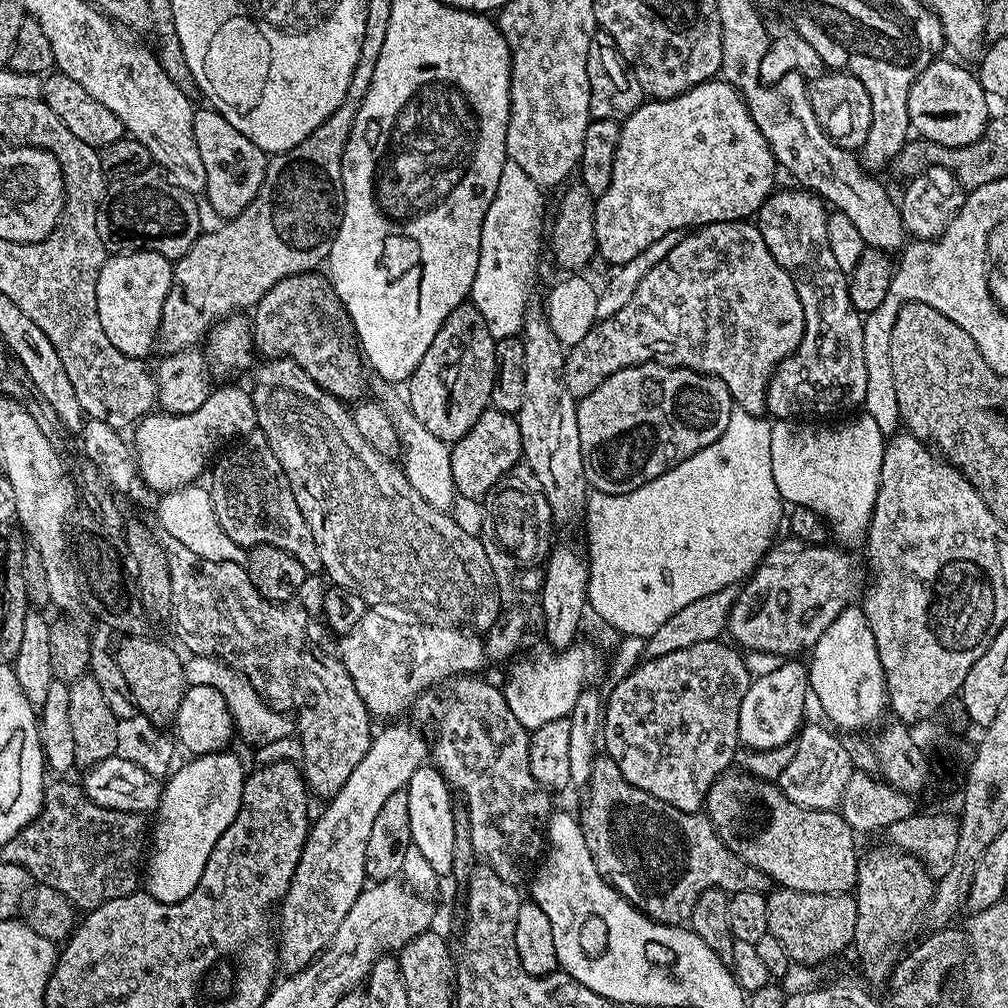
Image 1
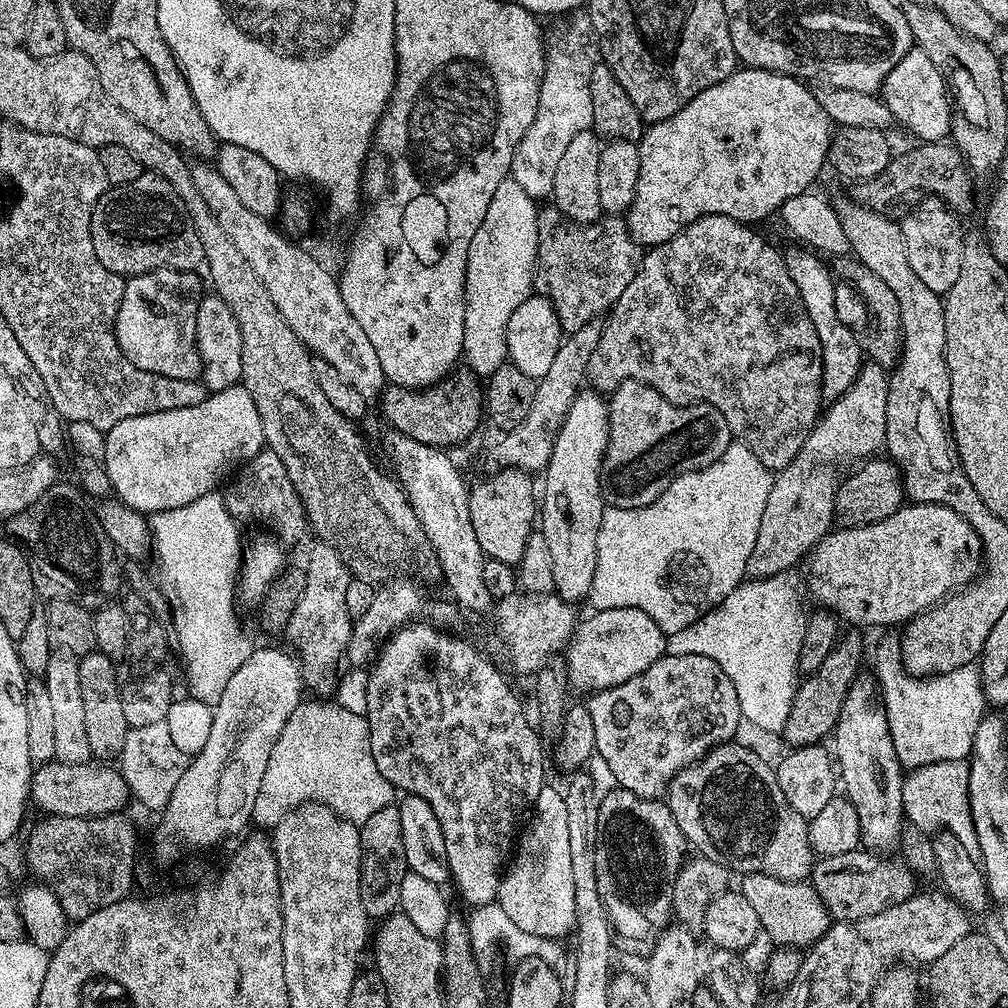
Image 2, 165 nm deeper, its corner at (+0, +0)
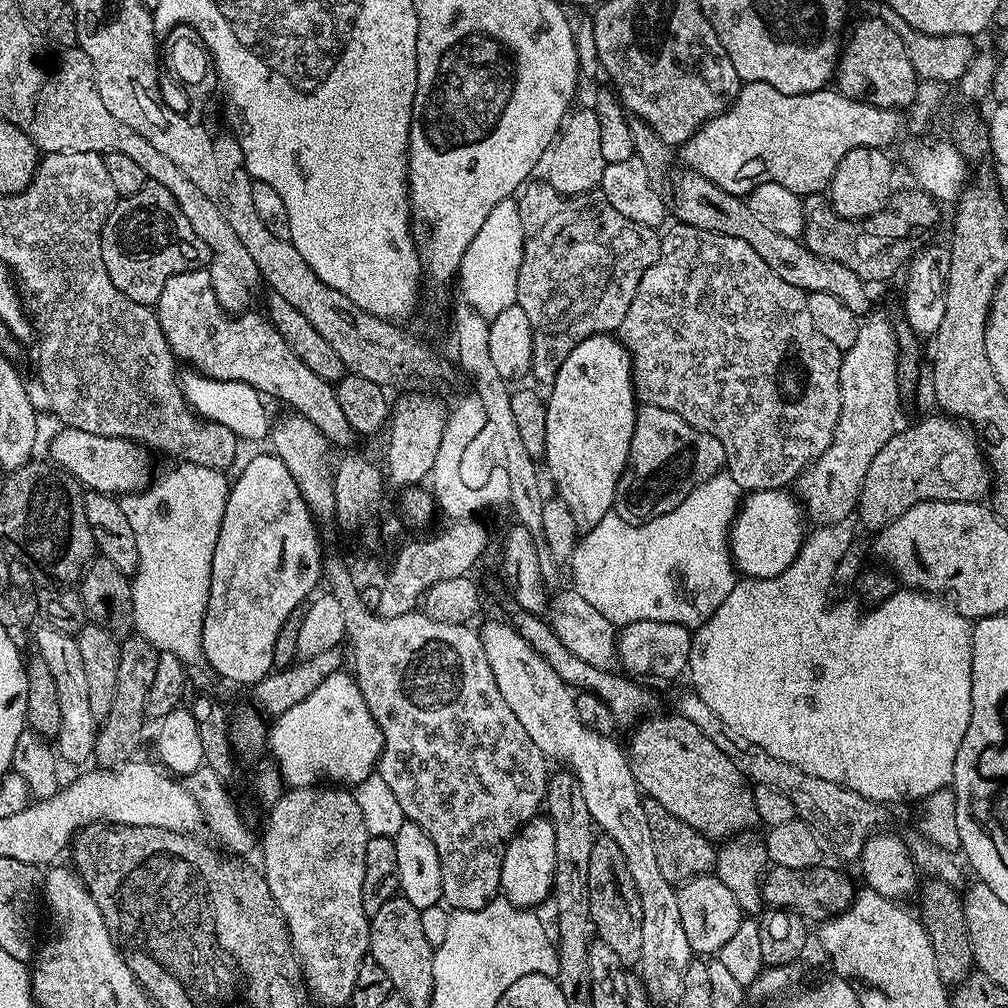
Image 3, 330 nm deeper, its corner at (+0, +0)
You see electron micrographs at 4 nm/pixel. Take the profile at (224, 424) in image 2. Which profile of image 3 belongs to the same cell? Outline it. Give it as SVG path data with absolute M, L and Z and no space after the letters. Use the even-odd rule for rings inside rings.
M61 427L48 448L49 459L85 489L113 496L122 496L143 489L150 480L149 453L133 440L96 435L78 430L77 427Z

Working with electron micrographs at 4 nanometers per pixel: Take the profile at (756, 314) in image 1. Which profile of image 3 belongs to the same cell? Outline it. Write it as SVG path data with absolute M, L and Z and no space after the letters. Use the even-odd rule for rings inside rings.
M673 223L673 228L663 233L662 248L664 253L642 274L642 282L638 282L638 290L634 294L634 302L630 302L630 310L626 310L626 318L622 318L618 329L618 339L628 349L632 357L632 383L636 386L637 397L643 403L662 406L662 410L670 410L678 414L690 426L718 438L724 447L726 471L738 482L745 493L787 489L788 483L795 481L808 465L819 458L830 446L834 438L834 430L838 426L838 414L842 410L840 397L840 361L842 354L834 342L828 341L818 326L814 326L814 318L810 318L808 293L798 286L790 286L783 278L778 278L766 262L762 262L757 252L742 238L730 238L726 234L718 234L710 230L702 230L698 226Z

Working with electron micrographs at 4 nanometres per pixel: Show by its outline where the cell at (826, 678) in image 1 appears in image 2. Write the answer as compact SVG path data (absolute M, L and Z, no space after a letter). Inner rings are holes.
M857 675L846 694L846 702L842 702L834 733L834 764L843 795L858 810L861 845L869 852L888 854L899 845L900 831L906 821L902 802L905 773L898 762L898 754L894 754L894 738L890 738L890 726L875 675L864 675Z

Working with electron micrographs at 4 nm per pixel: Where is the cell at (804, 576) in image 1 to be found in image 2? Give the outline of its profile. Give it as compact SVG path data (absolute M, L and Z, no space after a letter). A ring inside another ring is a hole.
M908 502L894 514L890 514L890 518L882 518L882 522L857 528L837 527L823 536L808 553L807 564L807 595L812 595L819 607L833 612L845 625L859 626L861 629L872 628L875 624L903 626L918 613L939 604L945 596L953 595L980 575L982 545L970 522L966 522L966 518L962 518L954 510L941 504Z

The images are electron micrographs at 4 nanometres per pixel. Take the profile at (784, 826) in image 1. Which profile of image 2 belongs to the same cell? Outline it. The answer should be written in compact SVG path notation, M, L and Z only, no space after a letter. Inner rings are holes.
M736 743L719 744L701 760L674 774L668 784L666 803L670 814L674 814L674 822L678 822L678 830L682 830L685 841L691 847L693 844L699 855L723 864L733 873L761 872L779 880L807 881L814 863L808 820L786 802L782 786L778 786L775 767L768 765L754 749Z

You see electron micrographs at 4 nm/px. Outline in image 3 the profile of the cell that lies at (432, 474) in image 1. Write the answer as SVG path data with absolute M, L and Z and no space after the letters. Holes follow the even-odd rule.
M509 623L488 624L479 629L480 641L486 650L486 662L490 662L490 670L494 674L494 682L498 682L498 690L502 690L502 698L506 698L506 706L514 710L518 722L526 726L526 734L530 734L530 742L538 746L538 750L549 761L561 760L563 767L571 772L581 787L582 795L590 810L593 823L603 835L618 842L618 850L626 858L630 876L634 878L634 886L638 890L638 898L642 902L642 950L640 951L639 967L644 967L642 979L651 995L660 1000L675 1002L682 990L682 974L686 974L686 966L694 953L690 942L686 942L686 930L682 930L682 918L678 918L677 889L662 875L658 867L658 854L654 850L654 838L650 834L650 822L646 822L644 800L634 774L628 765L625 749L615 744L612 736L603 736L578 718L576 705L577 693L568 687L558 674L549 666L547 660L540 656L516 633Z

